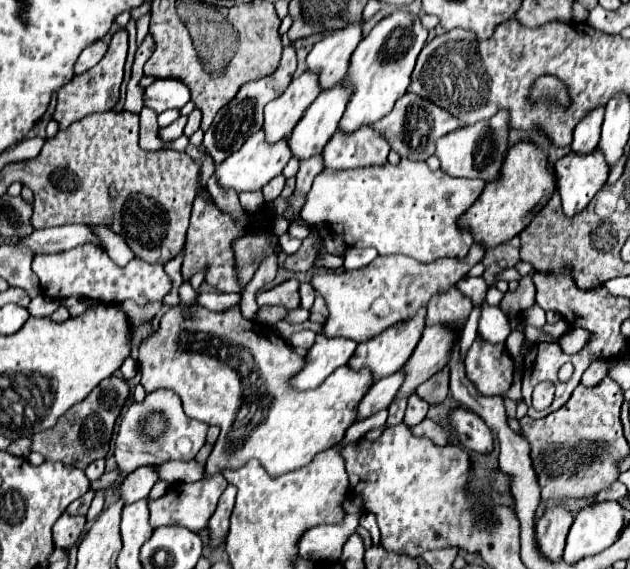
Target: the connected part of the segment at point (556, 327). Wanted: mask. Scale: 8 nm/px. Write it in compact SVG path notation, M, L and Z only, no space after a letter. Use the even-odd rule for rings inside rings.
M560 319L557 323L555 324L545 324L544 327L542 328L543 332L558 338L562 336L568 329L568 323L564 319Z

